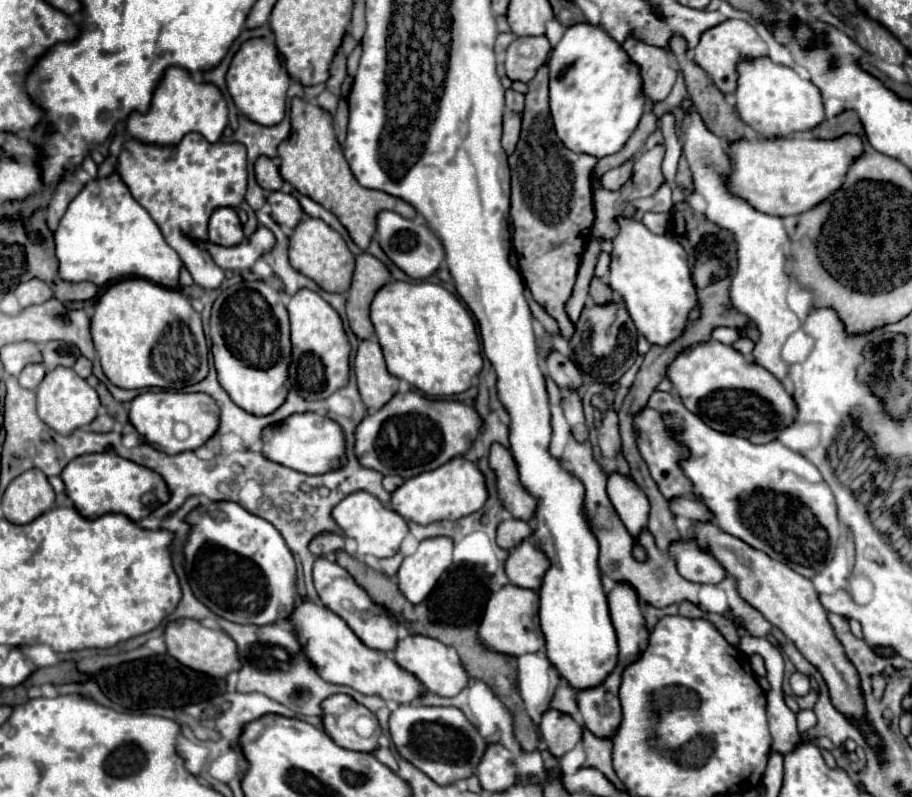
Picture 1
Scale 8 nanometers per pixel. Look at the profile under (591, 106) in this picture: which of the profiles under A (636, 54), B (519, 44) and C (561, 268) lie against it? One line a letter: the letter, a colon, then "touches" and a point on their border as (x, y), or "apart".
A: touches (638, 70)
B: touches (548, 55)
C: touches (553, 124)

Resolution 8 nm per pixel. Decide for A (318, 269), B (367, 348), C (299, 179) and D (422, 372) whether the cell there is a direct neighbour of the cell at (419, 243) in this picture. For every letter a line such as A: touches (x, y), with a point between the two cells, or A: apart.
A: apart
B: apart
C: touches (391, 211)
D: touches (422, 280)

